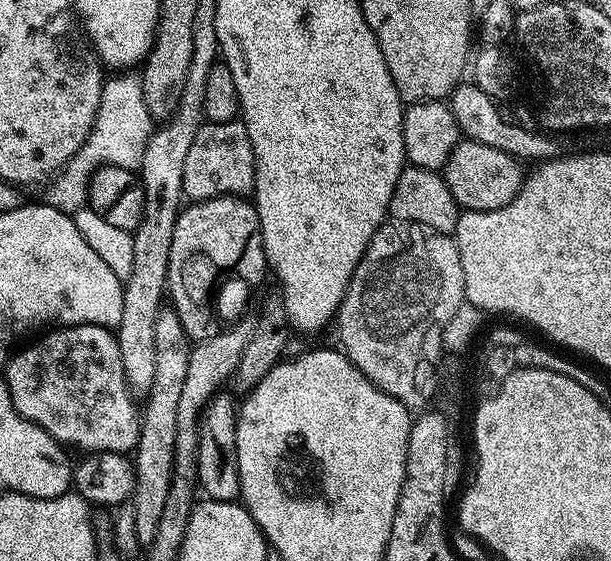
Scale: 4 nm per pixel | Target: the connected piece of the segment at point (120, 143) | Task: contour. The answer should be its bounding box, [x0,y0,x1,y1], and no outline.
[46,72,154,212]

